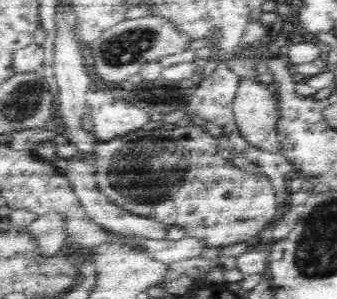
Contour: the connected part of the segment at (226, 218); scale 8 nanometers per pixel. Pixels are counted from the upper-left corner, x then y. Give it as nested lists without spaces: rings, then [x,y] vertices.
[[[191,125],[189,128],[171,130],[169,136],[173,140],[177,140],[183,148],[189,150],[189,163],[191,163],[185,186],[181,186],[181,190],[171,200],[165,200],[155,206],[135,204],[129,200],[125,200],[121,204],[121,196],[107,182],[109,162],[111,162],[115,150],[123,146],[121,138],[115,138],[109,142],[99,142],[95,146],[95,172],[97,172],[99,190],[113,204],[121,206],[123,210],[143,216],[143,218],[149,218],[149,220],[157,220],[167,228],[178,226],[184,230],[185,237],[194,238],[207,248],[222,248],[238,242],[256,241],[259,232],[265,229],[267,224],[271,220],[275,220],[278,215],[277,195],[275,195],[275,188],[273,188],[271,180],[265,176],[245,174],[219,158],[217,138],[213,137],[208,129]]]

